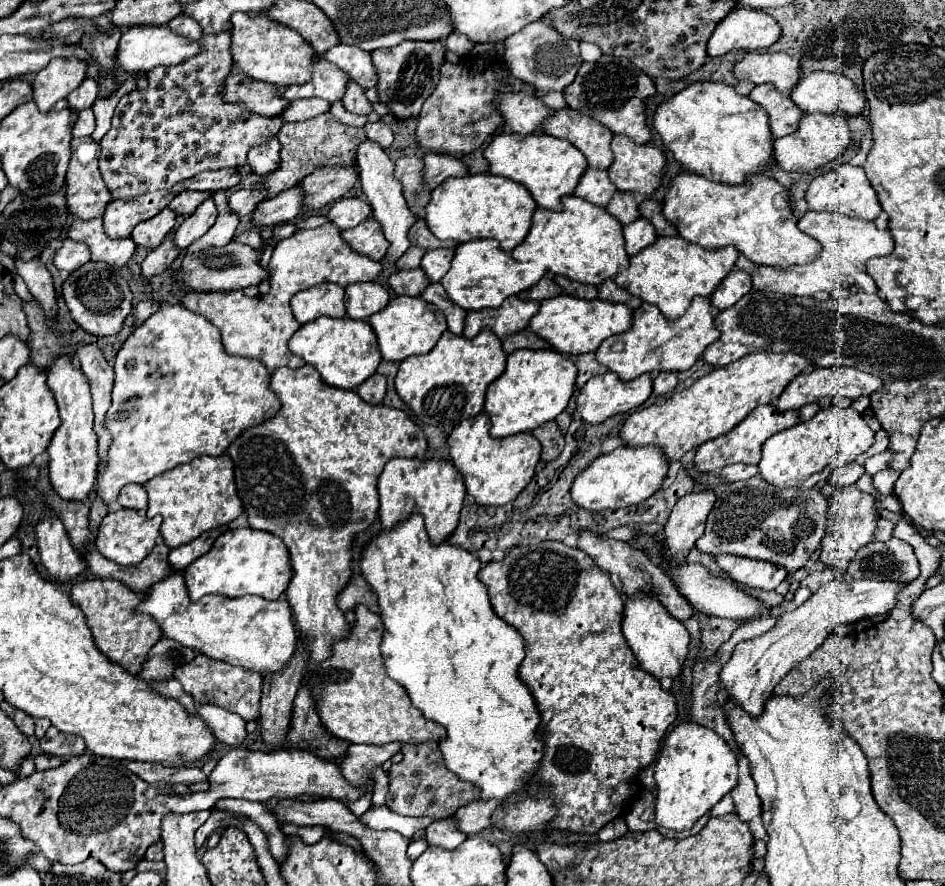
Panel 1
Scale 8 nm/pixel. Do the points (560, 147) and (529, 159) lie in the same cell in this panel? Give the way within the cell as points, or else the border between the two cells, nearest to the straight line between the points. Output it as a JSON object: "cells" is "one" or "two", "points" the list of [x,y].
{"cells":"one","points":[[547,157]]}

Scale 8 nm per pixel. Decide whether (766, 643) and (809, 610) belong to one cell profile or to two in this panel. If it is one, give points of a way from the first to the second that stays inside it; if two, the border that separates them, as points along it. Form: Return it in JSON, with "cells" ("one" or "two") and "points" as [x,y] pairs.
{"cells":"one","points":[[786,629]]}

